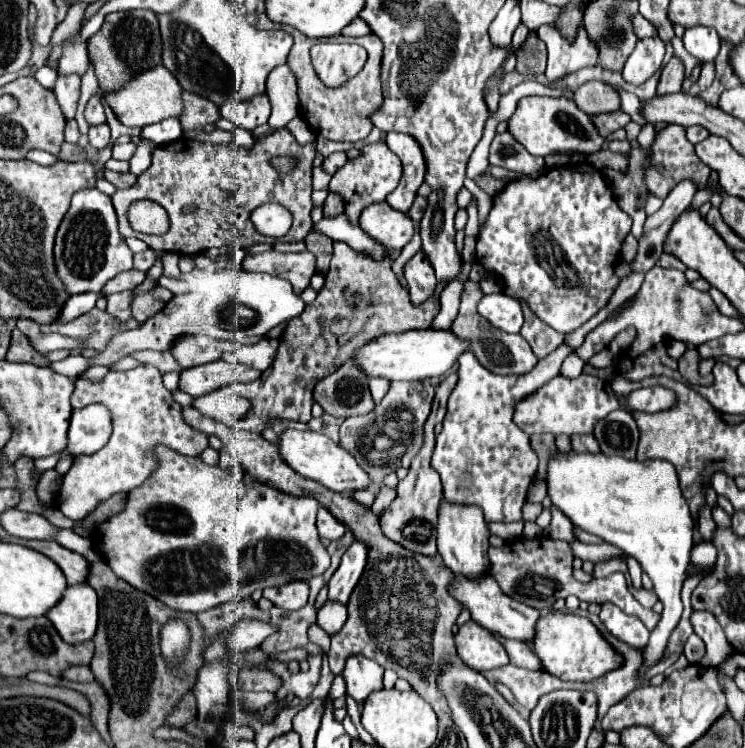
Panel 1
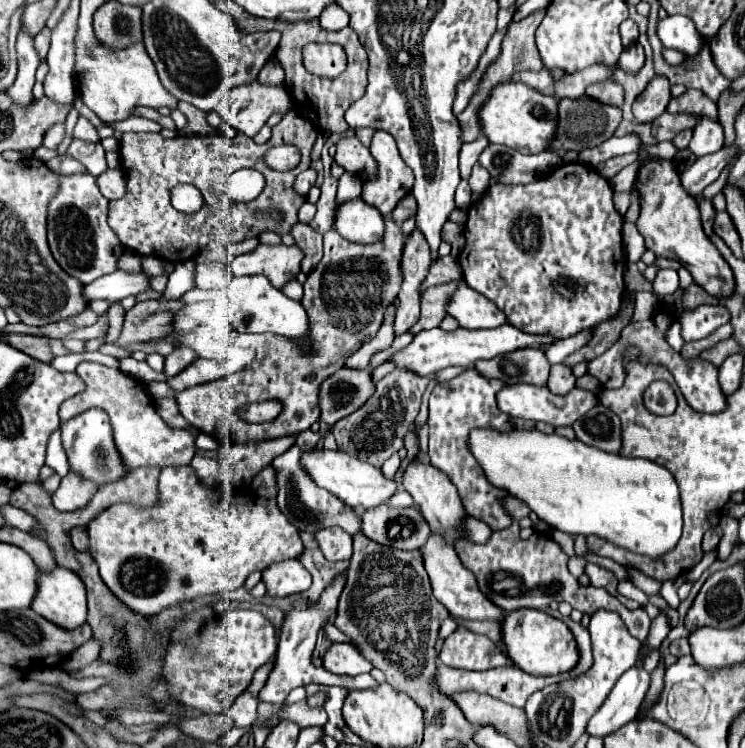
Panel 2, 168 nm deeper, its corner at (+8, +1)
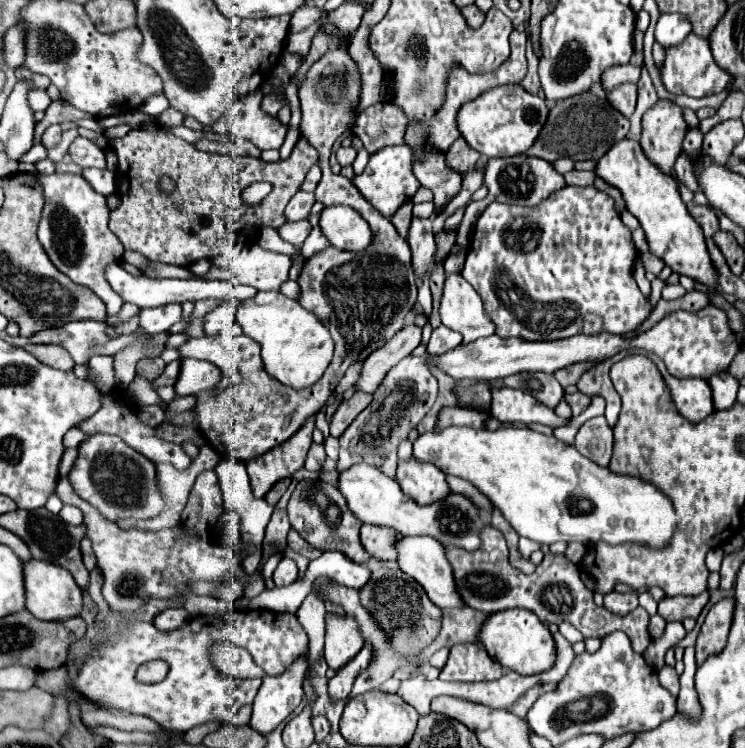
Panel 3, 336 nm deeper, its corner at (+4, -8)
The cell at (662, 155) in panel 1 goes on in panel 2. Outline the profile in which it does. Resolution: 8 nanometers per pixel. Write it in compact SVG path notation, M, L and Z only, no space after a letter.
M664 113L664 115L660 115L652 123L652 133L654 133L654 137L658 141L674 139L680 131L692 129L696 123L698 123L696 115L672 115L672 113Z

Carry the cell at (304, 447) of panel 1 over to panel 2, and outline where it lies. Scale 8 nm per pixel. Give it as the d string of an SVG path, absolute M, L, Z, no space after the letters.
M308 451L302 455L302 467L310 473L310 477L314 479L314 483L330 493L334 493L338 499L342 499L344 503L348 503L350 507L364 507L368 509L376 509L378 505L386 503L398 489L394 479L384 477L382 469L372 467L370 463L364 463L344 451Z

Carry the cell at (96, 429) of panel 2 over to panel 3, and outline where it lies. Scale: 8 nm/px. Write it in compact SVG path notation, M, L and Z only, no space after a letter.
M98 432L88 436L78 446L78 456L68 474L68 480L76 494L94 504L104 518L116 522L118 518L152 518L162 508L162 496L156 484L154 464L128 448L120 436Z

